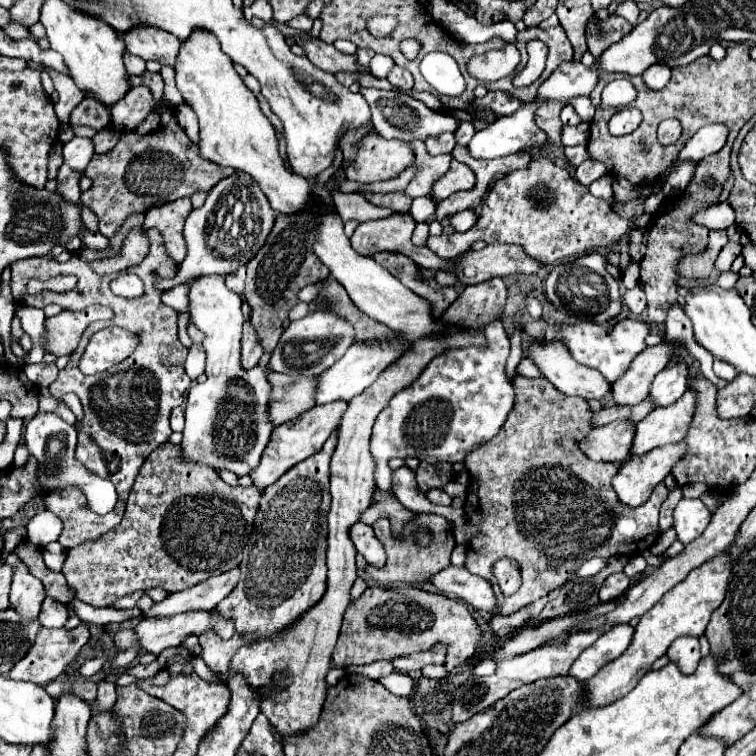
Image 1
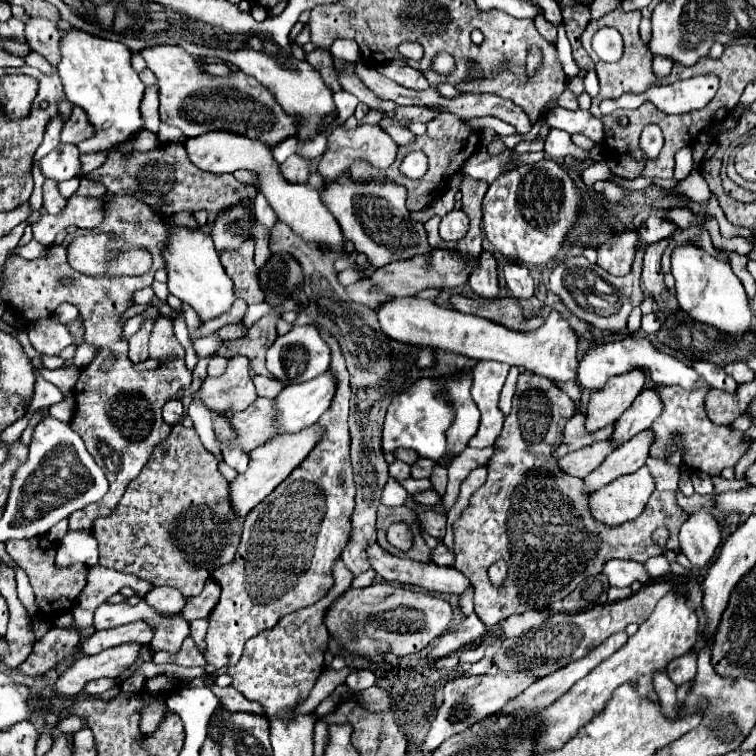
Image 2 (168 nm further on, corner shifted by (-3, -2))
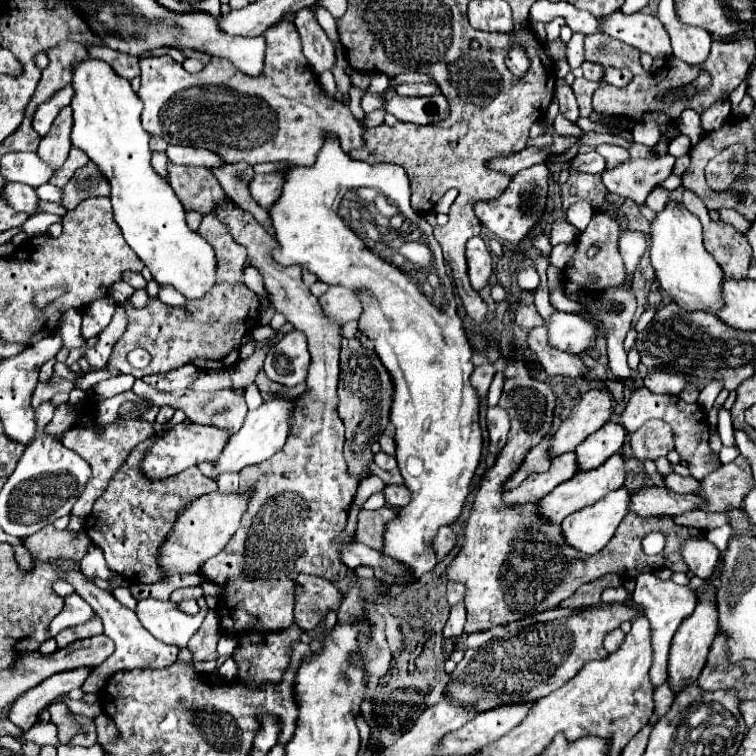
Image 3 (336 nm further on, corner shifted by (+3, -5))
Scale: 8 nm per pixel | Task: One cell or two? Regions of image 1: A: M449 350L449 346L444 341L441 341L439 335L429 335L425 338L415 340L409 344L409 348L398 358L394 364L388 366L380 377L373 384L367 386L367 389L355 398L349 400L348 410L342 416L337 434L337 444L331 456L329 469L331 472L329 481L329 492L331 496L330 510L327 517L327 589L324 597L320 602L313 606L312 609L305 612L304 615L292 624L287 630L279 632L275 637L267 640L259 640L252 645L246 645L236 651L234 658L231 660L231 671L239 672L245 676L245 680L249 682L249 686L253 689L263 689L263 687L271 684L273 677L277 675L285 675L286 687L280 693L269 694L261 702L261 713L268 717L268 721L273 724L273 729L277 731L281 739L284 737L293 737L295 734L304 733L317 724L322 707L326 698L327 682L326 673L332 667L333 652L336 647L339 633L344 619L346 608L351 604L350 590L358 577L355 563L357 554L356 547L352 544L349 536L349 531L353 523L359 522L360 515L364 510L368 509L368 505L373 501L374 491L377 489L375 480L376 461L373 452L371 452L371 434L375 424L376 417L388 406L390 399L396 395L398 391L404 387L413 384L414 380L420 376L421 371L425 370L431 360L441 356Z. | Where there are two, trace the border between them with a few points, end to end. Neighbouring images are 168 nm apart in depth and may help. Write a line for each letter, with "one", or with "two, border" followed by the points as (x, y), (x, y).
A: one

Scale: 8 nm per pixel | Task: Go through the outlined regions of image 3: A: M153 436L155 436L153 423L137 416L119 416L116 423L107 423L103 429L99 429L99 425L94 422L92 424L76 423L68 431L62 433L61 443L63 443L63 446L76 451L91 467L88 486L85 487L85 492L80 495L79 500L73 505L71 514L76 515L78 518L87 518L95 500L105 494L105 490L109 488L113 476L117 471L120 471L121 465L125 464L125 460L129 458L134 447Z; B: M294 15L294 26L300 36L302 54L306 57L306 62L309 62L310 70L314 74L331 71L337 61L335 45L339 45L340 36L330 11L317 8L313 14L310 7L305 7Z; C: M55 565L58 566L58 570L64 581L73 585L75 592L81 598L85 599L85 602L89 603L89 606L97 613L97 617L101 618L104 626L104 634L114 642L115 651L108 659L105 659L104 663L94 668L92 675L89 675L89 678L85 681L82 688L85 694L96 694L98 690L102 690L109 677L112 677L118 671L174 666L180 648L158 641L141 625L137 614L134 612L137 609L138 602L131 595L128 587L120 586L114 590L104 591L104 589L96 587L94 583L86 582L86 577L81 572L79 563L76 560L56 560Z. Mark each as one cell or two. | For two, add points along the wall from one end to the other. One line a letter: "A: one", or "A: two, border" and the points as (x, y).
A: one
B: two, border (314, 14), (318, 24), (334, 46)
C: two, border (111, 590), (111, 593), (122, 604), (133, 611)

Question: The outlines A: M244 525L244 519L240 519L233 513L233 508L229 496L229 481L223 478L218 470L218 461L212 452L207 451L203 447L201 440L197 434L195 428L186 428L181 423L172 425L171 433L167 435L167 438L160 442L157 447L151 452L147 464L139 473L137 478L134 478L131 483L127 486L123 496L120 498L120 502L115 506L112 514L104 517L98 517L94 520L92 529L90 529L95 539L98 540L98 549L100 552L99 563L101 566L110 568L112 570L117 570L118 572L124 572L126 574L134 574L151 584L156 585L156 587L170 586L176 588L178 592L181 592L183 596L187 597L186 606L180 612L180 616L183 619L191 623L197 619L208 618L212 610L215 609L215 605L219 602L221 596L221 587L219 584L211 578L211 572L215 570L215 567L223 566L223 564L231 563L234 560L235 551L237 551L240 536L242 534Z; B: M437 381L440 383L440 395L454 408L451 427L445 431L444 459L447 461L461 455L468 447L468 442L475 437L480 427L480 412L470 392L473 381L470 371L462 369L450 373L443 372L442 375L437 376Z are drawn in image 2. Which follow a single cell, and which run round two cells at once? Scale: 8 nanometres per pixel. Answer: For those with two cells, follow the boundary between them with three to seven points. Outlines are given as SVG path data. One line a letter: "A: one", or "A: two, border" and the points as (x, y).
A: two, border (210, 577), (198, 594), (187, 598)
B: one

